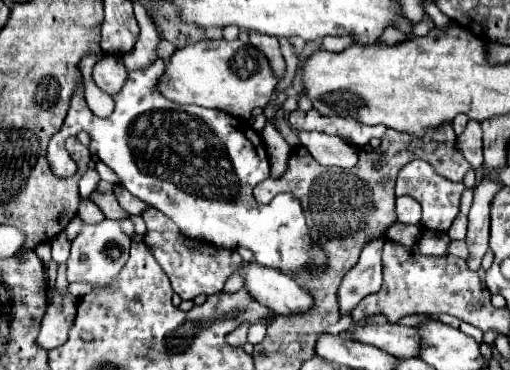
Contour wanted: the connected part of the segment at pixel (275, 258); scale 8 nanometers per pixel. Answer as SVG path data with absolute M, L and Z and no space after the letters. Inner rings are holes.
M162 59L146 69L130 71L122 91L114 95L116 109L108 119L100 119L88 109L84 99L84 83L80 83L72 97L72 105L62 129L52 137L48 145L48 161L52 171L58 177L72 177L76 173L76 163L70 159L64 141L78 131L86 131L92 137L90 153L104 161L118 175L120 185L124 185L134 197L168 215L186 237L200 239L224 249L246 247L254 253L254 261L258 265L272 267L282 273L298 273L302 269L322 273L328 259L324 249L320 249L320 245L316 245L316 241L310 237L300 201L296 201L292 193L278 193L268 205L260 205L252 195L252 189L270 177L270 163L262 137L250 127L250 123L224 111L204 109L198 105L176 105L174 101L160 97L160 93L156 93L156 81L160 81L162 75Z

